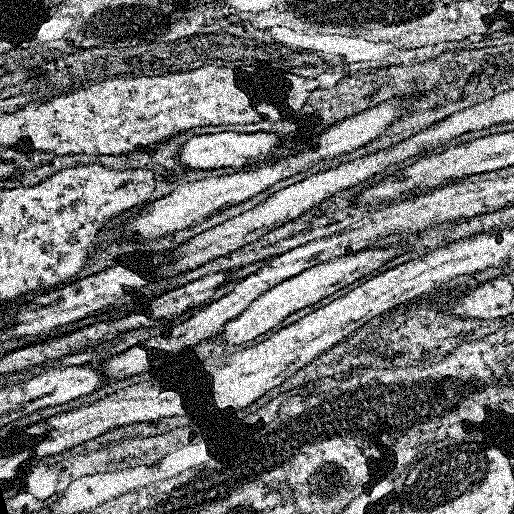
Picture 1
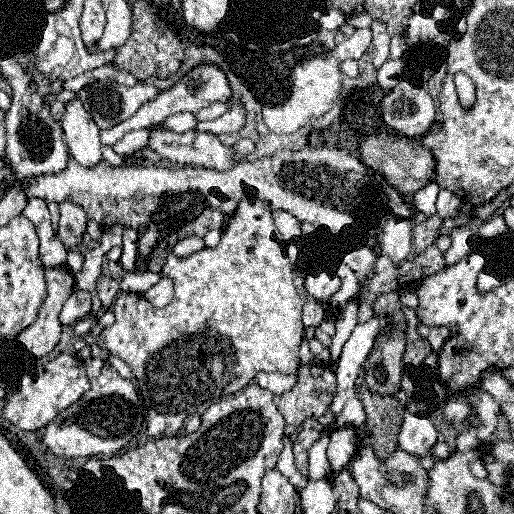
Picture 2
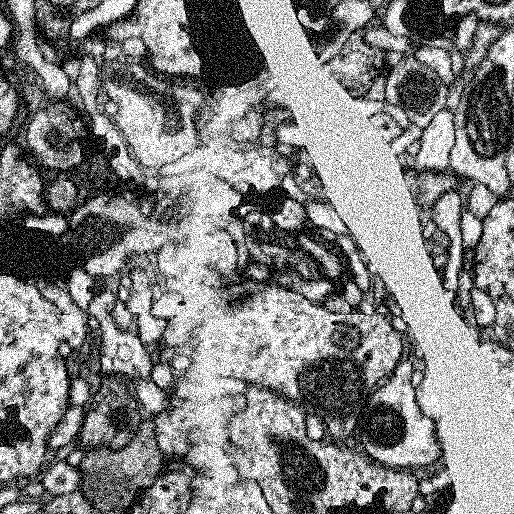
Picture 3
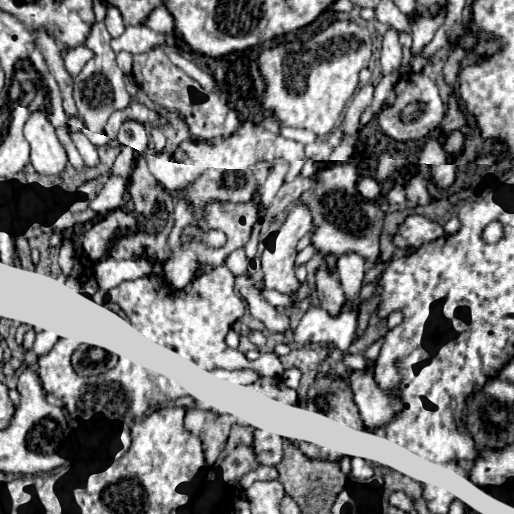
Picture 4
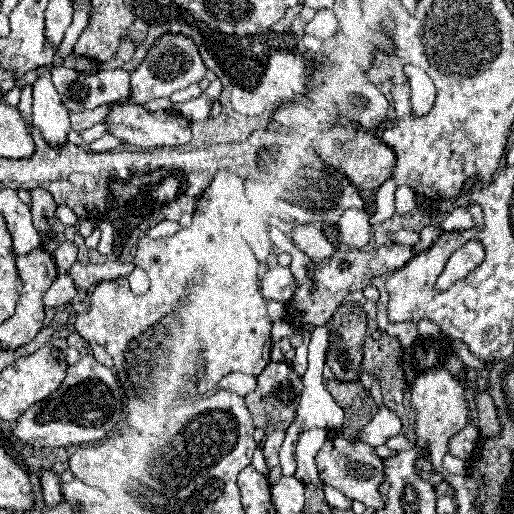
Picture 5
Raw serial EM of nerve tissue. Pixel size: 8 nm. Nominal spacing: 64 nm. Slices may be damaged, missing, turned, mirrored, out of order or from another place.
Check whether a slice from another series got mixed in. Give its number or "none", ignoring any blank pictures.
1

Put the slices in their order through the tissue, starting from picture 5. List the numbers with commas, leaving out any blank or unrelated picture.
5, 2, 3, 4

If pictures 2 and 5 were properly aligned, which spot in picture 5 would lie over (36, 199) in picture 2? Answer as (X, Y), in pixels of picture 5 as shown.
(8, 191)

